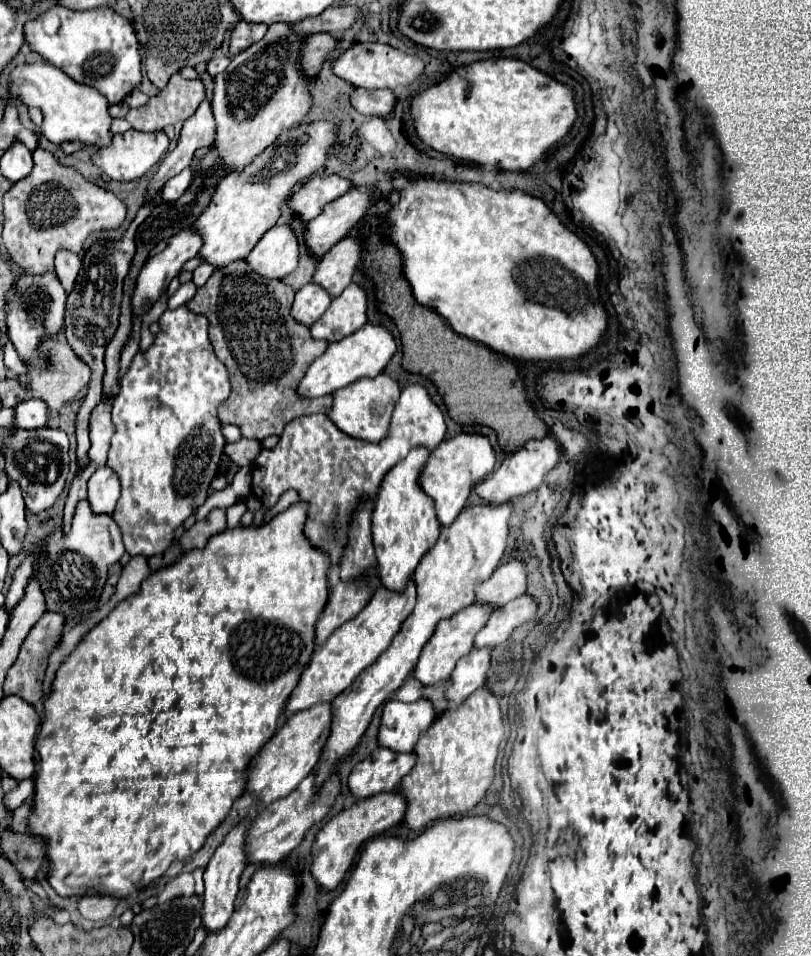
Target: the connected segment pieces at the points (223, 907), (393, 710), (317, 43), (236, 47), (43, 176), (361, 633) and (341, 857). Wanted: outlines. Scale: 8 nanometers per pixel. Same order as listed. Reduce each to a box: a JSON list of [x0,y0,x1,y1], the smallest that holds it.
[[202,819,250,933],[378,699,434,753],[300,33,336,79],[230,21,268,57],[2,147,126,275],[284,581,416,717],[310,791,406,891]]

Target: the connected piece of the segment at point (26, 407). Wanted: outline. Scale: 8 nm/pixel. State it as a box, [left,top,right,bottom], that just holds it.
[10,399,48,431]

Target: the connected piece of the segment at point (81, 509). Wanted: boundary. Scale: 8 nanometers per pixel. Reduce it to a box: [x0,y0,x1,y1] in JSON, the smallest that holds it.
[38,501,124,623]

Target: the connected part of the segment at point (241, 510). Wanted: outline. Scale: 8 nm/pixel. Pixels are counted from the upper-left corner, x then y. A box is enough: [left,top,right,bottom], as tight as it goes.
[226,503,246,527]

